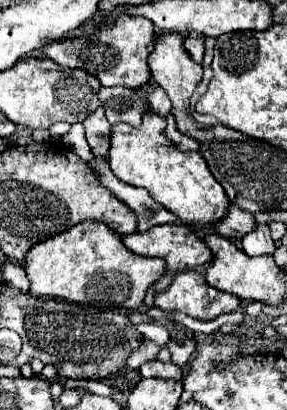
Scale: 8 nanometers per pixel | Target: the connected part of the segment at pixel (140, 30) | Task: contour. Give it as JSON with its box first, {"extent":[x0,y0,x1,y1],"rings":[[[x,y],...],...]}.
{"extent":[43,16,155,88],"rings":[[[121,16],[115,24],[105,24],[91,36],[79,36],[71,40],[51,42],[43,48],[43,54],[65,68],[83,68],[97,76],[103,86],[125,86],[141,88],[151,80],[151,70],[147,64],[149,54],[155,48],[155,26],[145,18]]]}

